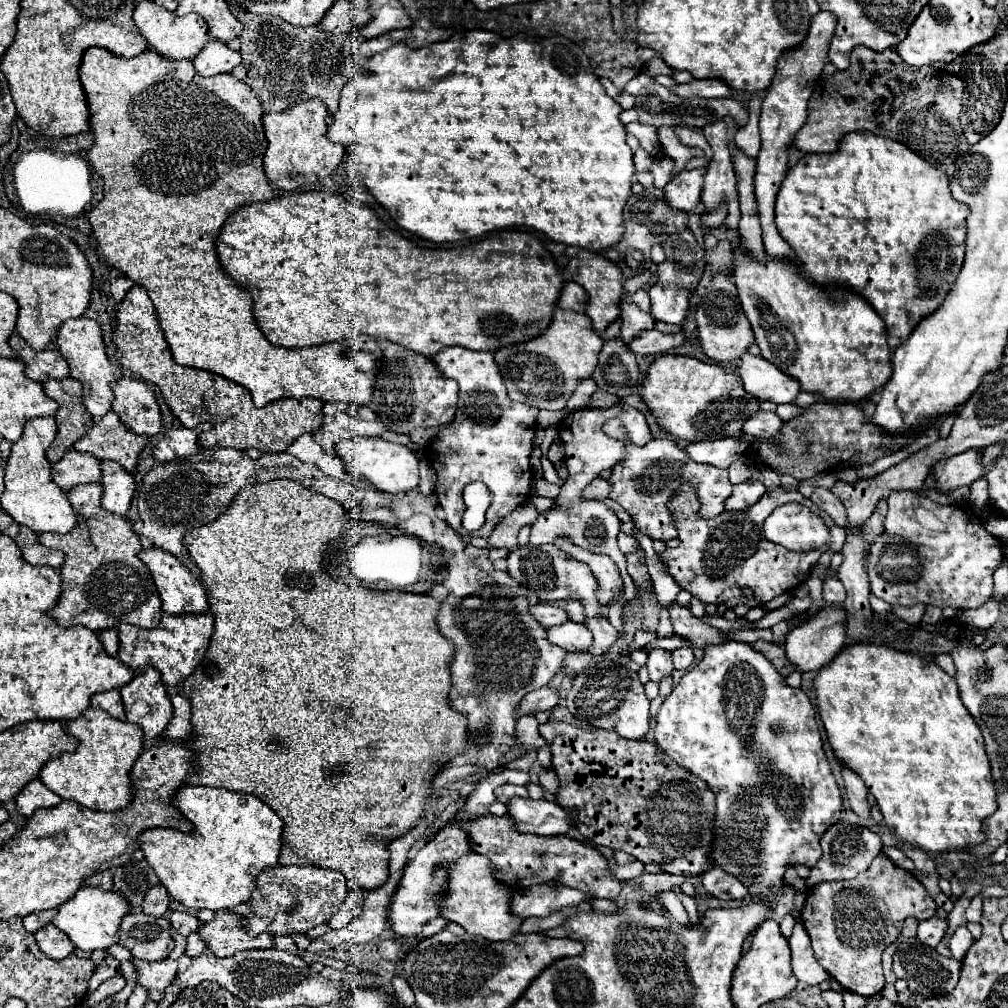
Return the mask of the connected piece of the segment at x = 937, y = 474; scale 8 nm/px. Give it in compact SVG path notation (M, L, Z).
M964 451L950 459L942 459L932 467L932 477L938 493L950 493L958 487L972 485L976 479L984 475L984 467L980 463L980 451Z

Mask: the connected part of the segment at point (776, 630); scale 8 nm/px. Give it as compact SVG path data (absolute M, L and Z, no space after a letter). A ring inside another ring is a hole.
M787 620L780 621L778 625L774 625L774 627L772 627L772 643L776 643L776 645L784 645L789 630L789 623Z

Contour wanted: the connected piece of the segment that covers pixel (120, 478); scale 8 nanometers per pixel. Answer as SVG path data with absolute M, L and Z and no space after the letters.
M100 461L102 469L102 507L116 515L126 515L134 493L134 477L116 461Z

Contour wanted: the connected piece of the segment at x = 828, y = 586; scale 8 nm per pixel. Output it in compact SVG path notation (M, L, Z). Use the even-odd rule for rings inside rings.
M826 579L822 595L824 595L826 603L842 603L844 597L846 597L846 591L844 591L844 585L838 579Z

